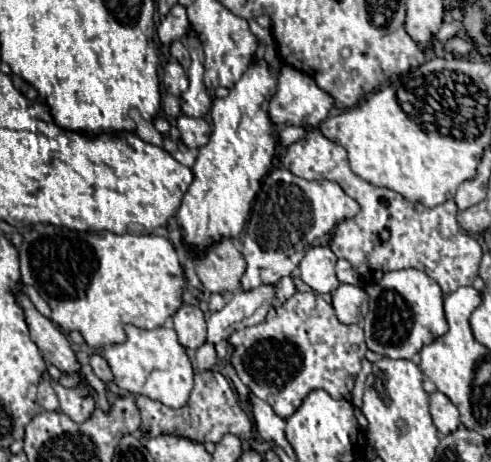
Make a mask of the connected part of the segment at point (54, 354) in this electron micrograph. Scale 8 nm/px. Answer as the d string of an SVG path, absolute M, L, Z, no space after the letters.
M16 292L16 302L24 310L30 338L40 348L44 360L54 364L62 372L80 372L80 364L74 358L74 350L70 348L68 338L54 326L54 322L42 316L24 292Z

